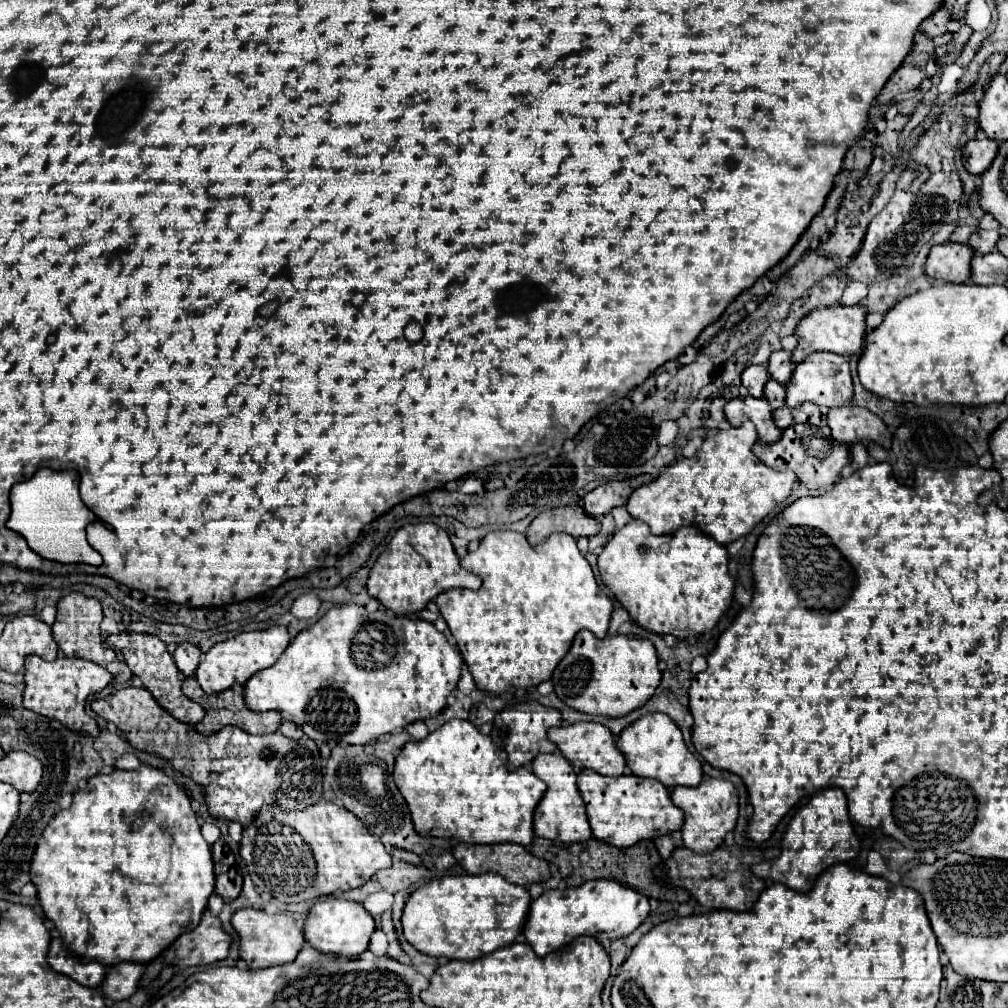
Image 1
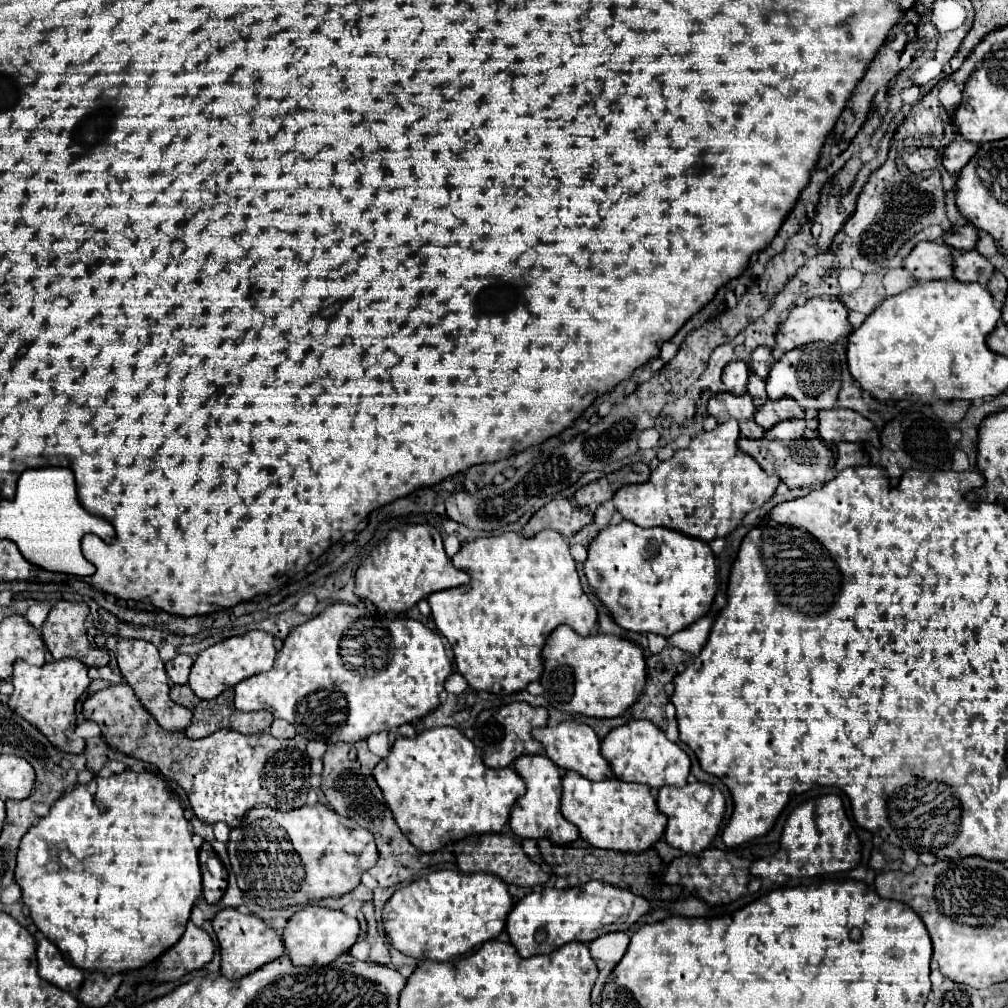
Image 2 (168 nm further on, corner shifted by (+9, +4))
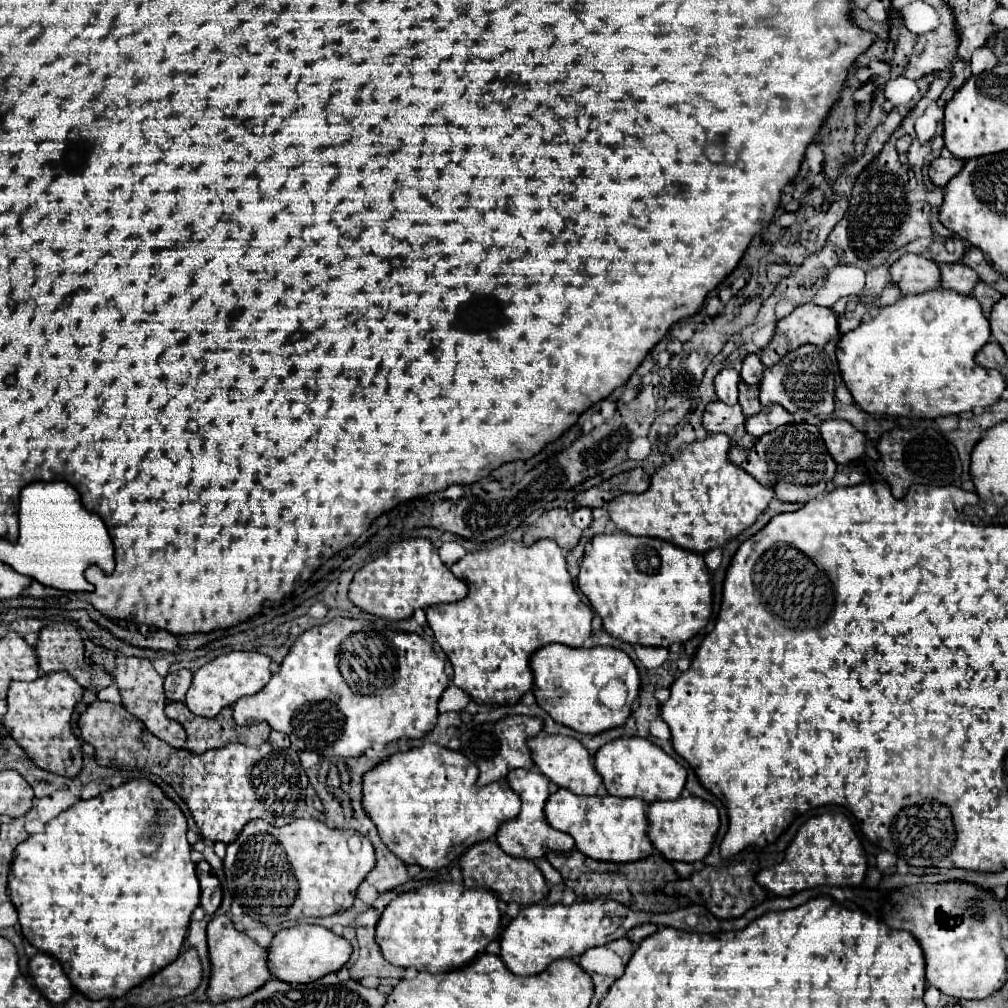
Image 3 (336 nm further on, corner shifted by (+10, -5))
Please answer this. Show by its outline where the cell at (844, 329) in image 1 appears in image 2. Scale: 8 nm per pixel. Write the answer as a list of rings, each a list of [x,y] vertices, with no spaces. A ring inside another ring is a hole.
[[[812,297],[804,305],[796,305],[790,309],[788,319],[780,323],[778,333],[776,333],[776,345],[772,351],[778,351],[774,359],[780,359],[780,353],[786,353],[794,347],[812,343],[812,341],[824,341],[824,343],[836,343],[842,337],[848,337],[852,331],[852,325],[848,323],[848,309],[838,301],[838,299],[822,299],[822,297]]]

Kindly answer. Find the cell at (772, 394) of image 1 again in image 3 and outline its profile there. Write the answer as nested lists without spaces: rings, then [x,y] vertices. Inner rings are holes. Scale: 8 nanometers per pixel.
[[[741,382],[739,384],[739,404],[741,404],[745,416],[755,416],[757,412],[761,412],[763,406],[759,402],[759,386]]]

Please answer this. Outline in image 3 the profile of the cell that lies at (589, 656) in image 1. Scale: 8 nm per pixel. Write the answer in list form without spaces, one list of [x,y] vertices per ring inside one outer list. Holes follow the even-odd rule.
[[[547,644],[531,656],[537,704],[559,724],[583,734],[599,734],[623,726],[639,696],[639,672],[633,660],[617,648],[571,648]]]

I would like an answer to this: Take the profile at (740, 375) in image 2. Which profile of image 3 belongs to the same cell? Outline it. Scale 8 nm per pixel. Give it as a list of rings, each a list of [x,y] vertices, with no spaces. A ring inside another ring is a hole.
[[[725,368],[715,376],[715,392],[717,398],[727,404],[737,404],[737,386],[741,382],[741,376],[733,368]]]

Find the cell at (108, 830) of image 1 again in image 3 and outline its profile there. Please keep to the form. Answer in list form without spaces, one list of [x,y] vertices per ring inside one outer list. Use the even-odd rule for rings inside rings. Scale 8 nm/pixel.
[[[131,780],[117,788],[109,788],[107,792],[103,792],[95,798],[77,800],[71,808],[67,808],[57,818],[47,822],[47,826],[41,834],[29,836],[15,850],[15,860],[13,860],[11,874],[9,874],[9,890],[11,890],[11,902],[15,904],[15,908],[19,912],[19,924],[21,924],[23,936],[41,952],[47,952],[53,958],[57,958],[61,962],[67,978],[71,980],[71,984],[77,990],[81,990],[85,996],[89,996],[91,1000],[117,998],[117,996],[123,996],[125,992],[129,992],[131,988],[139,986],[141,982],[151,978],[151,974],[159,972],[163,966],[167,966],[169,962],[173,962],[179,956],[181,944],[187,936],[191,914],[199,906],[199,880],[197,880],[197,872],[195,872],[195,862],[189,856],[191,846],[189,846],[185,834],[187,834],[187,820],[185,820],[181,808],[171,798],[167,798],[165,792],[151,780]]]

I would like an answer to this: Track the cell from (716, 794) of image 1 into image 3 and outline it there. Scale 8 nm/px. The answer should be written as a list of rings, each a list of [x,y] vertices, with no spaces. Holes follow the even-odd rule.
[[[689,796],[689,798],[679,798],[679,800],[657,800],[649,806],[649,838],[653,846],[673,862],[697,862],[703,860],[711,844],[715,840],[715,834],[719,830],[719,812],[715,804]]]

